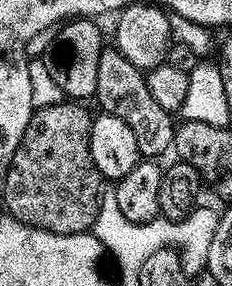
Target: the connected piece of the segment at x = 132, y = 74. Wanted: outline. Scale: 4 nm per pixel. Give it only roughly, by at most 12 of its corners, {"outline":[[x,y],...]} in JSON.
{"outline":[[102,50],[95,103],[131,125],[139,153],[175,143],[174,116],[146,72]]}

